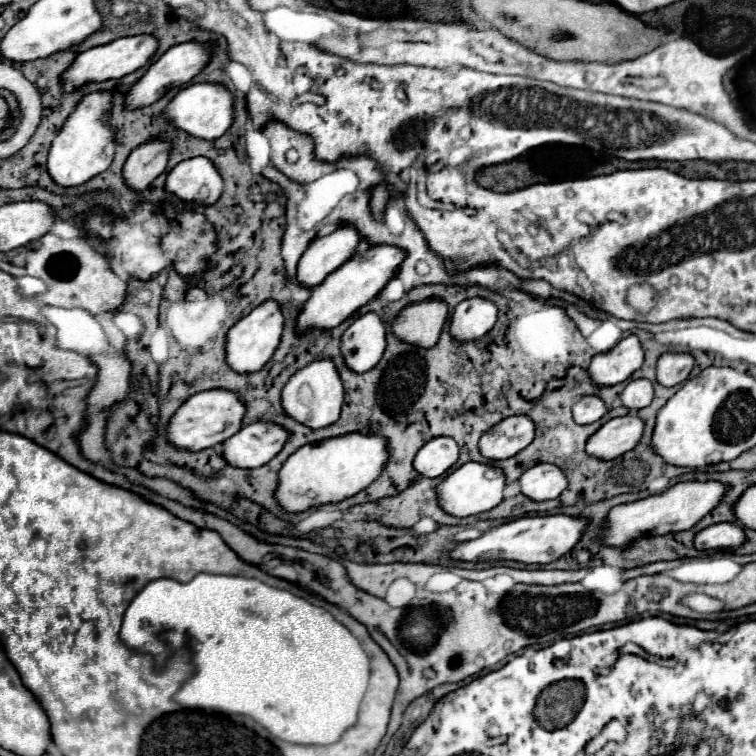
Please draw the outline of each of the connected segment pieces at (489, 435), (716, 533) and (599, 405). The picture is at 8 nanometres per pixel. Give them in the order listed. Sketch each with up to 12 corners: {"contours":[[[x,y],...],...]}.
{"contours":[[[508,417],[486,431],[478,449],[510,459],[534,439],[534,423]],[[738,523],[696,533],[694,549],[732,549],[746,541]],[[582,397],[572,407],[578,425],[588,425],[606,415],[600,397]]]}

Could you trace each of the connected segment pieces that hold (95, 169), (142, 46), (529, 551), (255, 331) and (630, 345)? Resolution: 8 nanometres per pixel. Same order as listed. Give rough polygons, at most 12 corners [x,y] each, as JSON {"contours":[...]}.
{"contours":[[[110,93],[84,97],[52,141],[48,173],[78,187],[114,157]],[[152,35],[122,37],[78,55],[62,93],[134,73],[154,55]],[[522,517],[450,545],[458,561],[550,563],[584,517]],[[258,305],[226,333],[226,363],[256,373],[274,355],[284,317]],[[636,335],[592,357],[598,387],[626,381],[644,361]]]}

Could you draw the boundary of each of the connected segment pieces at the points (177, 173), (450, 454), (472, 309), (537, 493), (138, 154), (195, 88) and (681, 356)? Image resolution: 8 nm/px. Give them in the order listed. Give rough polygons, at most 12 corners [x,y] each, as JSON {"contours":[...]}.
{"contours":[[[206,157],[178,163],[164,189],[210,207],[222,177]],[[434,437],[414,457],[424,477],[444,475],[458,459],[452,437]],[[474,297],[456,305],[450,337],[482,339],[496,323],[496,305]],[[538,463],[522,473],[520,493],[556,499],[566,489],[562,469]],[[170,143],[136,147],[122,169],[126,185],[144,191],[166,171]],[[222,85],[180,89],[162,115],[190,137],[212,141],[234,121]],[[664,353],[656,365],[656,381],[674,387],[694,367],[690,353]]]}

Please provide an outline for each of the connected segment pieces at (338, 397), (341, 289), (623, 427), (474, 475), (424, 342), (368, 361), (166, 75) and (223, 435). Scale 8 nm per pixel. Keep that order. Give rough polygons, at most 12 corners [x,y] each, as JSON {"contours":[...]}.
{"contours":[[[330,359],[296,371],[282,389],[294,421],[322,429],[344,399]],[[370,247],[316,285],[296,333],[334,329],[394,277],[402,249]],[[636,413],[610,419],[586,441],[604,461],[634,449],[644,423]],[[464,463],[436,489],[454,517],[490,511],[504,497],[504,473]],[[440,299],[412,303],[398,313],[398,341],[430,349],[448,307]],[[376,313],[358,317],[342,335],[348,369],[366,373],[386,347]],[[170,47],[126,91],[124,107],[142,109],[182,87],[208,63],[208,47]],[[212,389],[166,425],[176,449],[202,451],[242,429],[238,395]]]}

